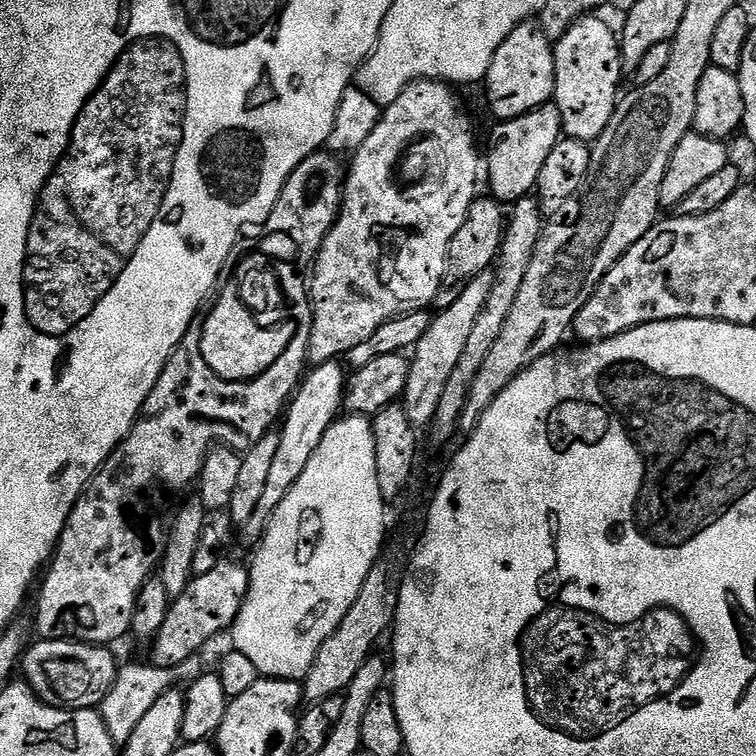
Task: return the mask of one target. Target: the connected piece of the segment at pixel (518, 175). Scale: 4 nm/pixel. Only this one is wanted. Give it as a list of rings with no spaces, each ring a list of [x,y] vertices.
[[[549,102],[495,126],[497,128],[492,132],[492,153],[486,156],[486,184],[488,180],[492,187],[491,195],[501,202],[525,199],[535,189],[542,174],[542,166],[546,158],[550,158],[550,150],[554,150],[554,146],[562,139],[558,106]]]

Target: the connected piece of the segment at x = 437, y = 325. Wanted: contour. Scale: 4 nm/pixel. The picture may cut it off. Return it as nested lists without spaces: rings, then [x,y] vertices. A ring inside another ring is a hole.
[[[491,271],[483,272],[481,276],[466,284],[460,297],[447,305],[441,316],[433,315],[430,330],[426,330],[426,334],[422,334],[422,338],[416,343],[410,356],[408,381],[402,397],[402,406],[413,426],[431,425],[434,410],[438,410],[438,402],[442,399],[442,390],[446,390],[446,382],[462,355],[462,346],[466,346],[466,338],[474,326],[474,318],[478,318],[478,310],[482,310],[482,302],[486,302],[486,294],[490,294],[491,285]]]

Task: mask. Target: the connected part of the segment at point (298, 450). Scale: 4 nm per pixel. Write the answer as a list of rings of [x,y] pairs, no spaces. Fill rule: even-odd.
[[[336,360],[317,364],[305,375],[300,382],[300,387],[296,389],[296,394],[292,397],[278,428],[280,441],[278,450],[274,453],[274,462],[270,465],[266,490],[258,502],[258,510],[254,510],[250,522],[246,522],[242,526],[244,540],[246,543],[252,544],[251,546],[259,545],[260,541],[264,539],[264,531],[268,529],[268,520],[271,518],[272,512],[278,510],[282,498],[286,498],[286,494],[290,494],[294,482],[298,482],[298,478],[302,478],[302,470],[306,470],[314,450],[318,450],[318,446],[322,446],[322,438],[326,434],[326,430],[330,430],[330,426],[336,423],[341,415],[346,383],[346,371],[344,372],[343,367],[345,368],[345,365]]]

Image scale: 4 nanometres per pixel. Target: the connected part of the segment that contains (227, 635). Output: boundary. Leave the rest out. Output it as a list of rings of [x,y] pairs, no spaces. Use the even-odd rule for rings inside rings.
[[[228,629],[214,634],[200,651],[190,655],[186,662],[182,662],[176,667],[158,667],[153,664],[146,664],[146,666],[142,664],[121,665],[117,669],[115,686],[111,688],[98,709],[112,740],[118,746],[122,746],[133,734],[135,726],[142,722],[143,715],[154,706],[154,702],[162,694],[179,687],[180,683],[182,683],[181,685],[192,683],[207,675],[206,664],[208,662],[212,661],[212,666],[218,668],[222,658],[234,652],[235,649],[233,634],[231,629]]]

